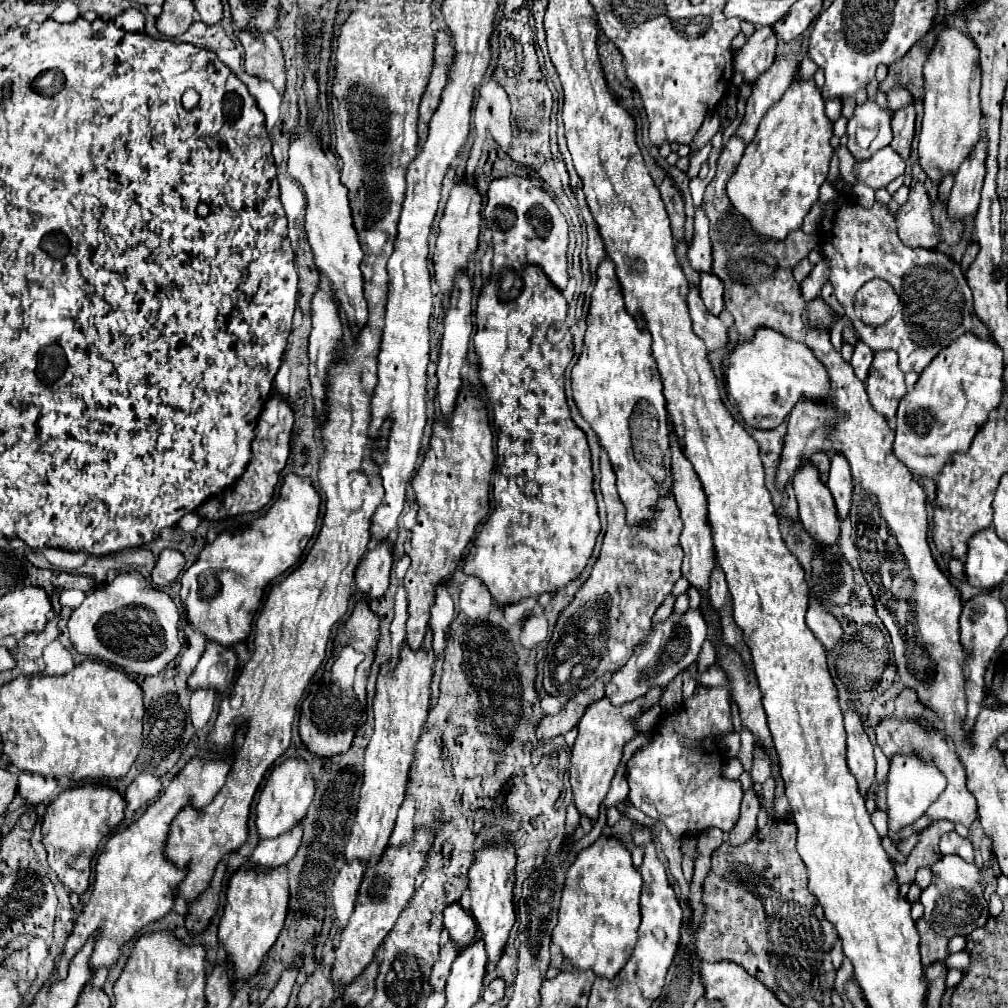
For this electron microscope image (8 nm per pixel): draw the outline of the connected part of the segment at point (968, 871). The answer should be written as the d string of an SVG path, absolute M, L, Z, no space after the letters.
M943 855L933 867L933 881L921 893L921 903L925 907L923 919L933 927L933 931L945 939L955 935L969 935L977 927L985 925L989 917L989 905L979 887L979 867L967 863L957 855Z

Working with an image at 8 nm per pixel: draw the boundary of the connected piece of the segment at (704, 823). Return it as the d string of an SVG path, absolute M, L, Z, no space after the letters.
M699 687L695 695L685 701L685 711L665 715L659 721L657 731L653 733L653 743L641 747L627 763L629 799L651 819L661 819L675 839L681 839L689 831L703 831L707 827L721 827L721 831L727 833L729 829L733 829L739 817L743 799L741 783L737 779L729 781L721 775L723 751L719 751L715 743L715 737L719 733L727 733L733 729L729 699L731 697L725 687Z

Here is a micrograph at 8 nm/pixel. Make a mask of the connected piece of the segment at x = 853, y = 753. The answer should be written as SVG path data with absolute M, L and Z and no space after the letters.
M855 707L845 711L845 731L847 731L847 765L859 783L859 791L865 795L875 779L875 755L873 743L869 741L863 721Z

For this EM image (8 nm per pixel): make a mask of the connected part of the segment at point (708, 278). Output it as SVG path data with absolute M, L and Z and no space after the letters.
M701 271L699 273L699 289L701 289L701 297L705 301L705 307L719 315L721 309L723 309L723 281L715 275L715 273L705 273Z

